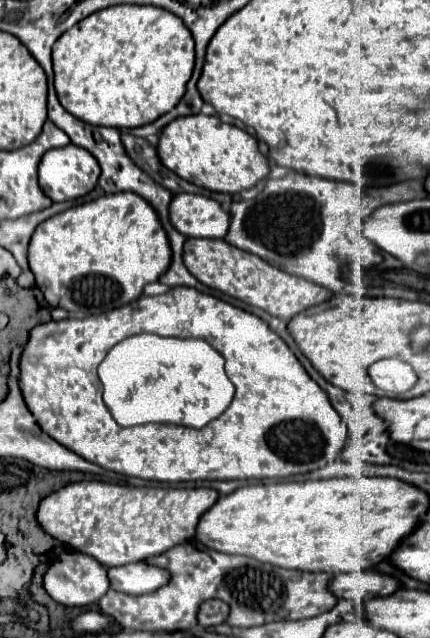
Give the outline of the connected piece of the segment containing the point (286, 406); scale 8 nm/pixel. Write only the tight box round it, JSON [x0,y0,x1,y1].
[20,287,348,483]

